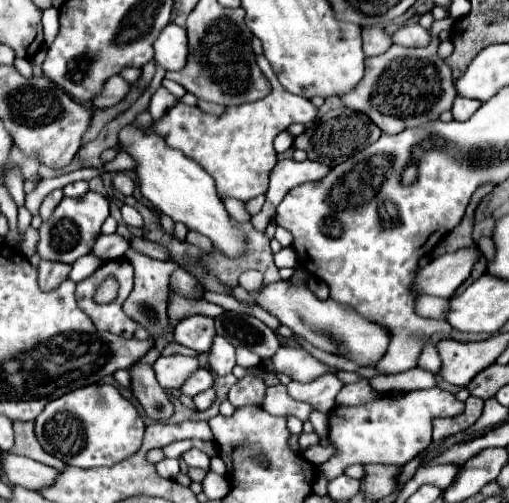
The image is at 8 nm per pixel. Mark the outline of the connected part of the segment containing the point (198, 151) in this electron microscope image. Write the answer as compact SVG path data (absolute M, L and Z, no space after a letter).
M263 55L257 57L257 63L273 87L271 93L261 101L229 107L221 117L207 115L199 107L175 103L161 119L153 123L153 133L163 137L171 149L179 149L189 159L197 161L215 179L221 197L235 197L239 201L249 201L251 197L267 191L269 175L277 165L273 139L287 129L289 123L309 123L317 115L317 109L313 109L309 99L289 93L277 81L269 61Z

